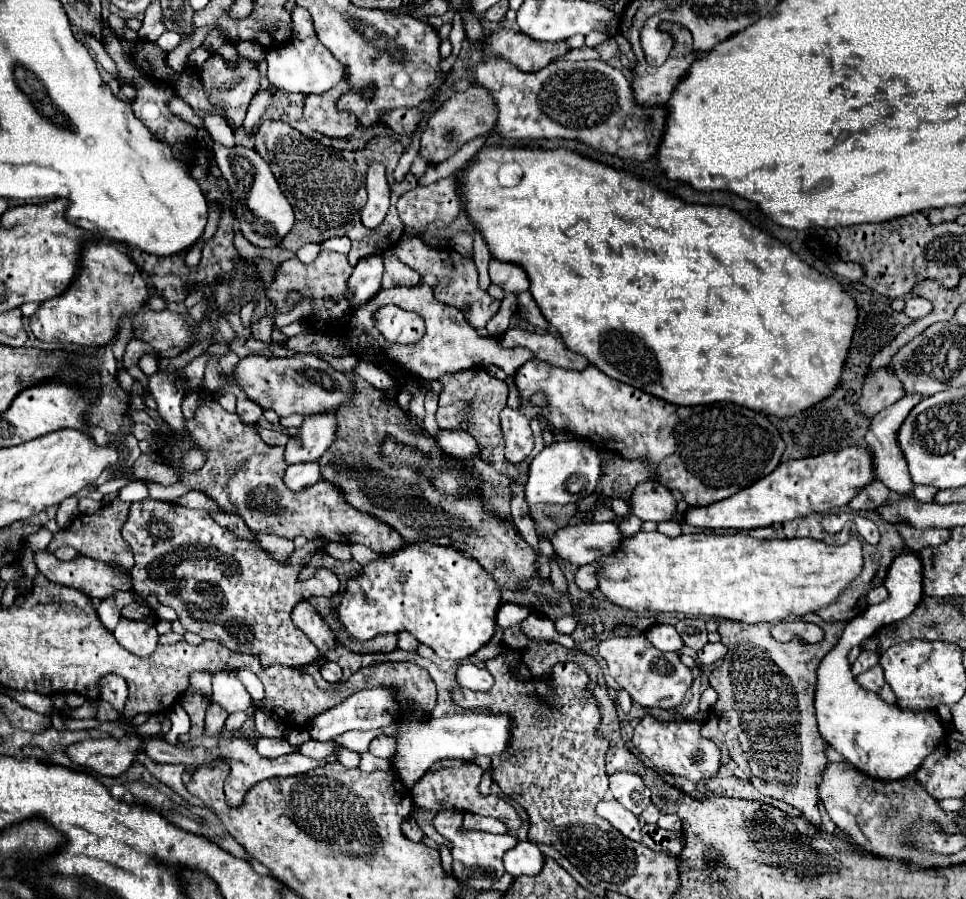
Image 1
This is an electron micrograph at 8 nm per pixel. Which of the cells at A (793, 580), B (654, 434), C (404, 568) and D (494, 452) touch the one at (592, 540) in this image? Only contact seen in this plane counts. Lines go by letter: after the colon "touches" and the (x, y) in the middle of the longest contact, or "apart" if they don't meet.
A: touches (611, 552)
B: apart
C: apart
D: apart

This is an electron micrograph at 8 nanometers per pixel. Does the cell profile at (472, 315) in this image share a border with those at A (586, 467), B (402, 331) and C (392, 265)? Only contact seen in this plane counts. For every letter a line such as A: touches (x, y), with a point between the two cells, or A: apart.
A: apart
B: apart
C: touches (406, 263)

